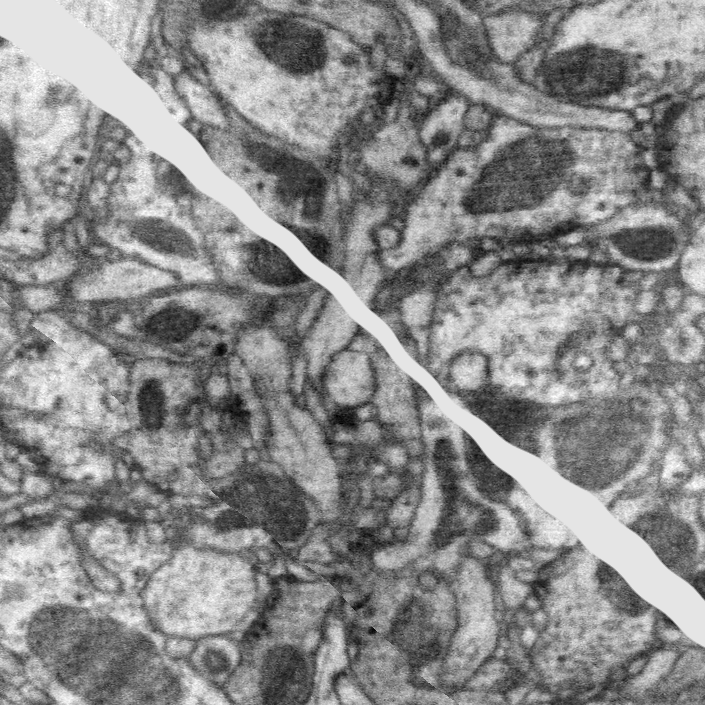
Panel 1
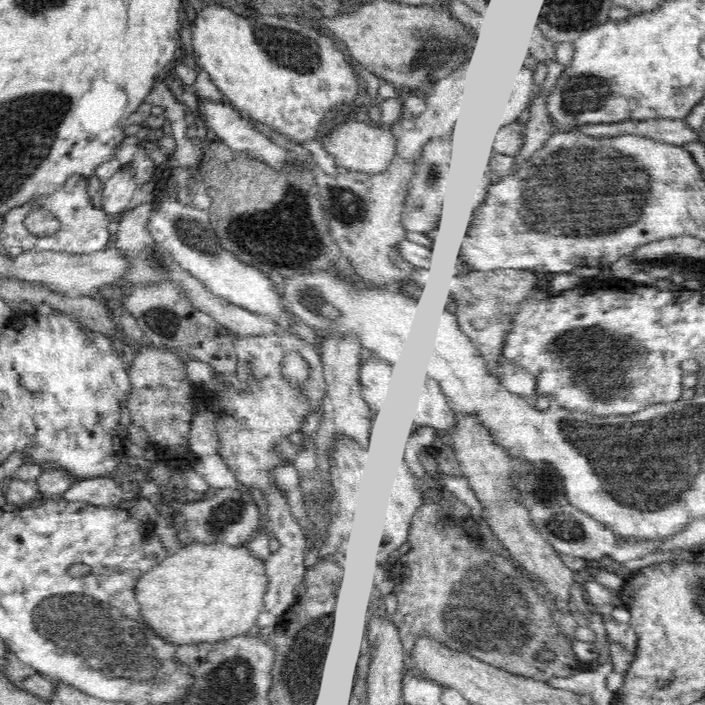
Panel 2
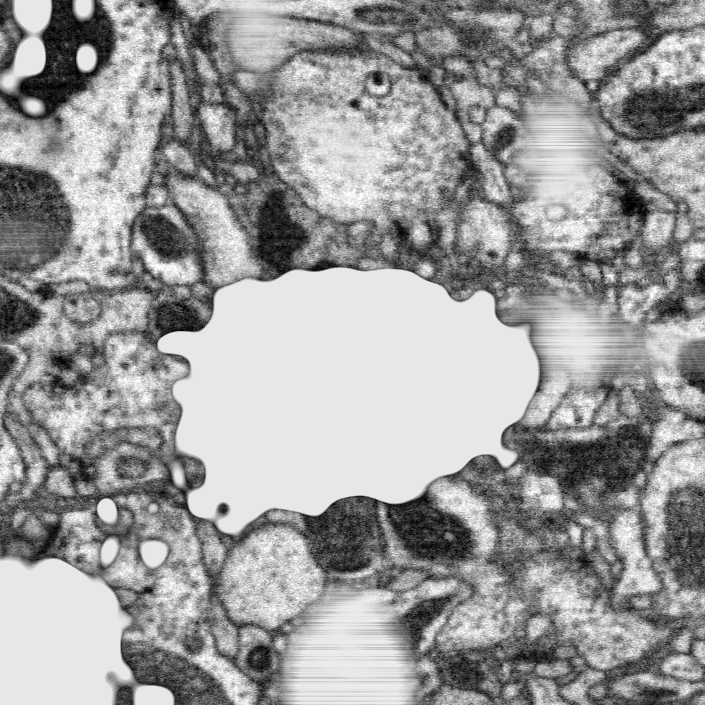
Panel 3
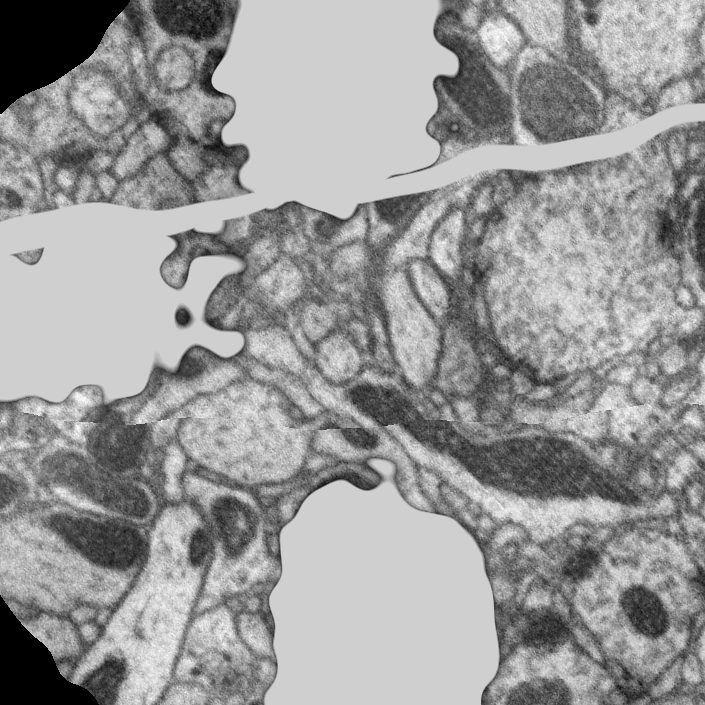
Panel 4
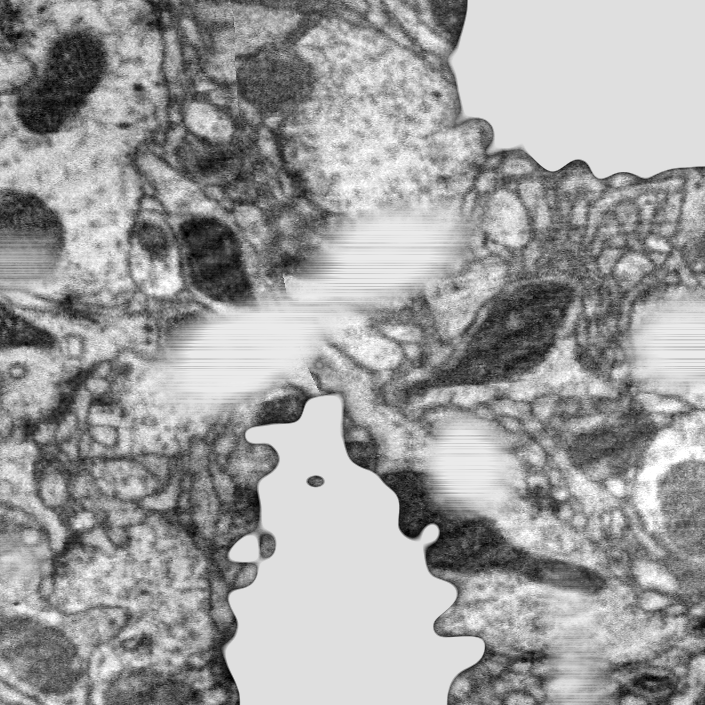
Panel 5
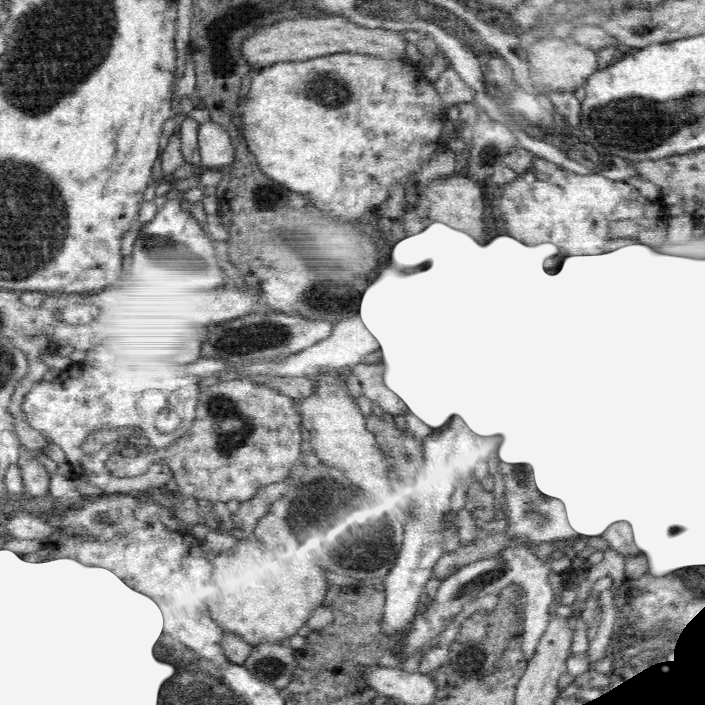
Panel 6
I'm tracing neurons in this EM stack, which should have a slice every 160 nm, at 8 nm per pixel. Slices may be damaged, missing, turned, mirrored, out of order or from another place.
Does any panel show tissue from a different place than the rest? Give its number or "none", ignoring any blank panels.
none

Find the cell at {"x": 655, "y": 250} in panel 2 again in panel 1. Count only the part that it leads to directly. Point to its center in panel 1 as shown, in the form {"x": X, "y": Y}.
{"x": 648, "y": 237}

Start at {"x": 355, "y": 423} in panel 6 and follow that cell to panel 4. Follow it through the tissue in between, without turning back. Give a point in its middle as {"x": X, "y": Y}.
{"x": 338, "y": 359}

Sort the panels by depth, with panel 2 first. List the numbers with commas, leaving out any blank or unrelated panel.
2, 1, 6, 3, 5, 4

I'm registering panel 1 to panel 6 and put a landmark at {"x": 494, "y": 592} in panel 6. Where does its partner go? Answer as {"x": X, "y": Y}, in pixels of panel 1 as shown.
{"x": 409, "y": 579}

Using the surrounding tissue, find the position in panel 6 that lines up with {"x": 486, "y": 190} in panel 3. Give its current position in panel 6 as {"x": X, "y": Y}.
{"x": 482, "y": 190}

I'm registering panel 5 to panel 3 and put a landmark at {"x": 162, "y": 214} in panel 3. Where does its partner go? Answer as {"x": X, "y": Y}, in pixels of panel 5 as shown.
{"x": 164, "y": 227}

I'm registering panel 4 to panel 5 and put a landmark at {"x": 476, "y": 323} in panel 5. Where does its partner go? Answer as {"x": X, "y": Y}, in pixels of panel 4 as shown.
{"x": 524, "y": 436}

